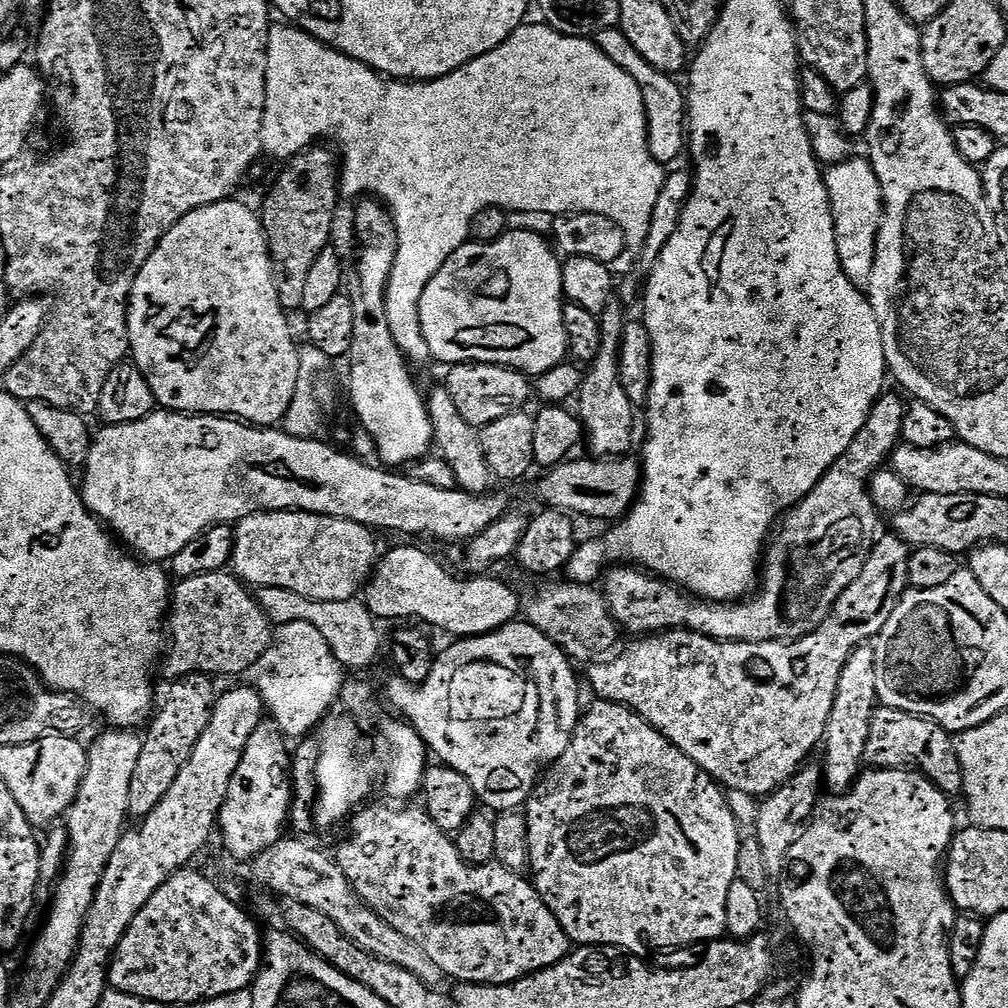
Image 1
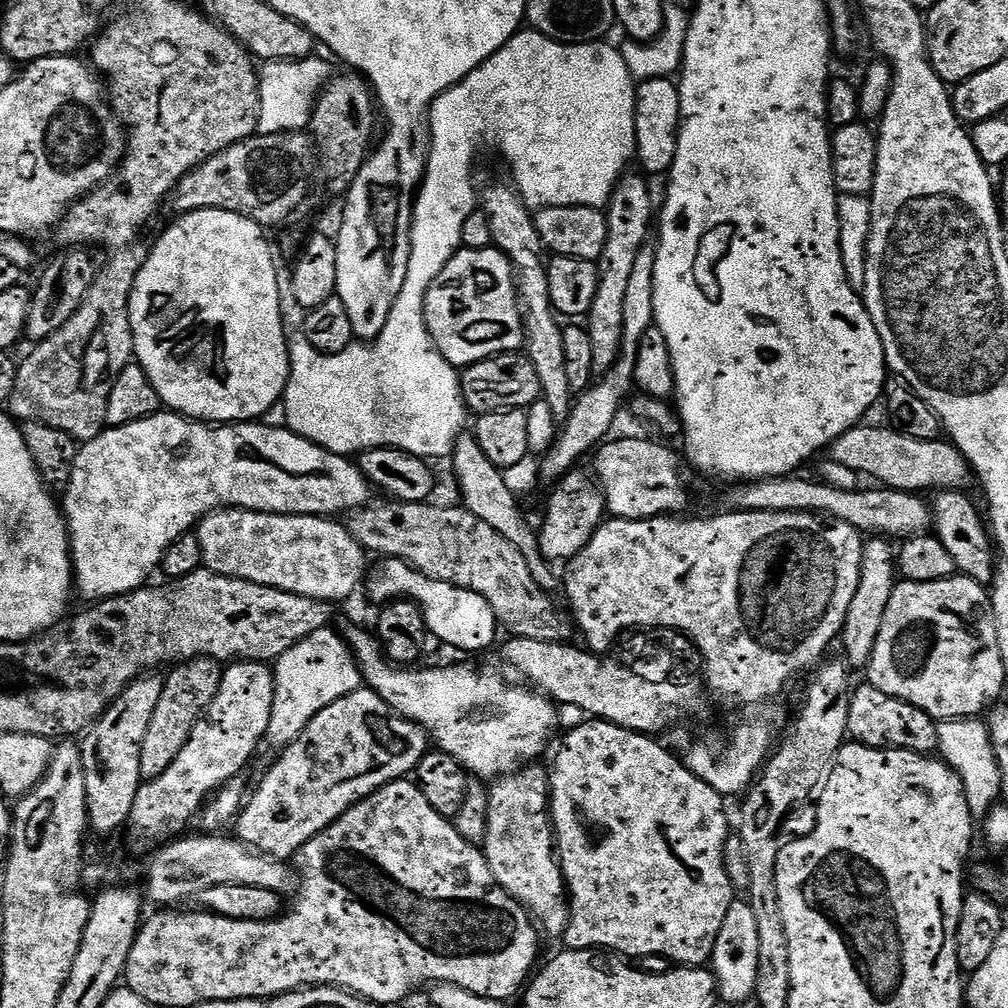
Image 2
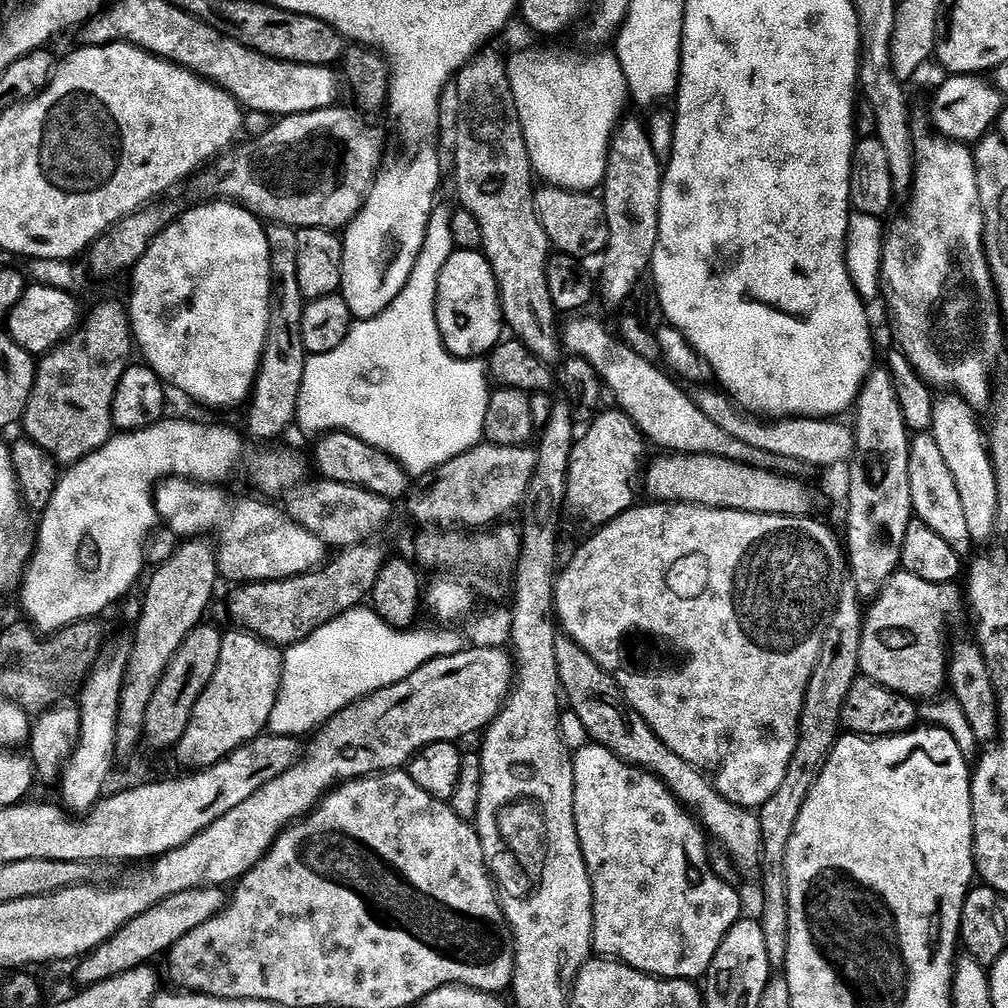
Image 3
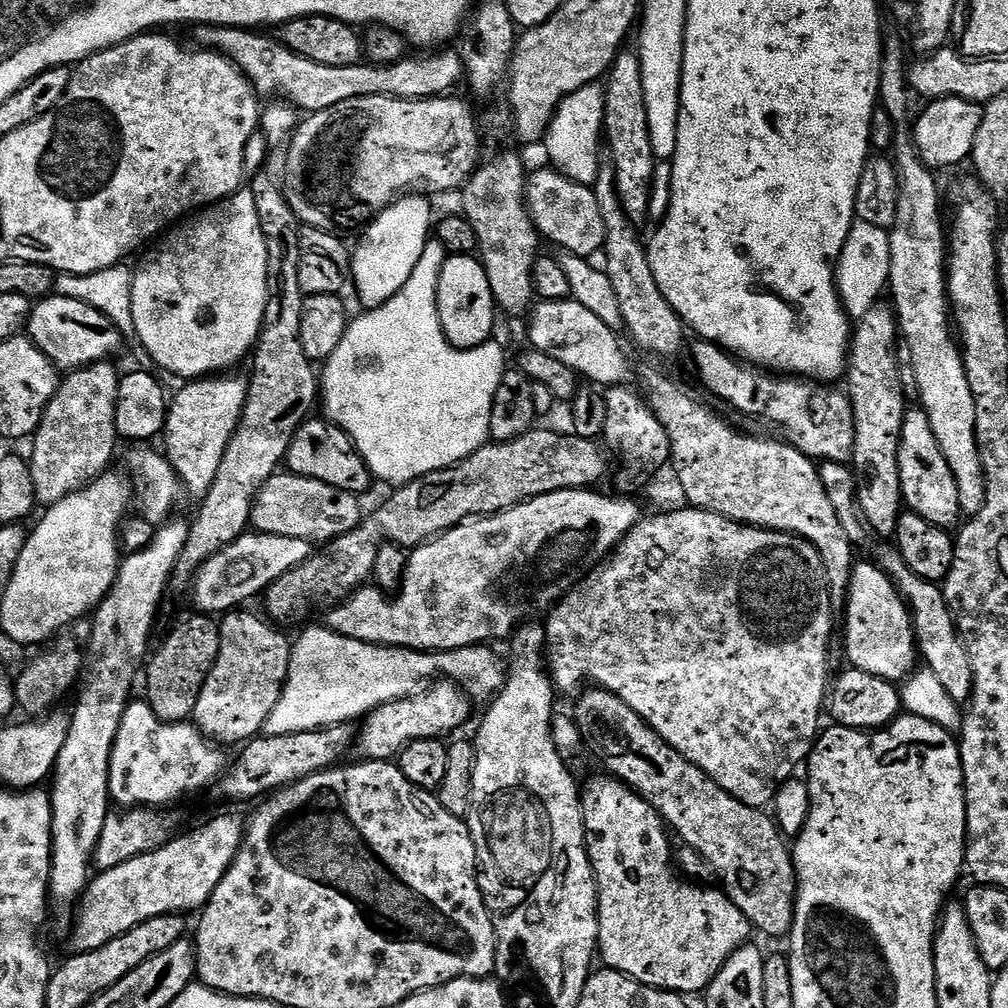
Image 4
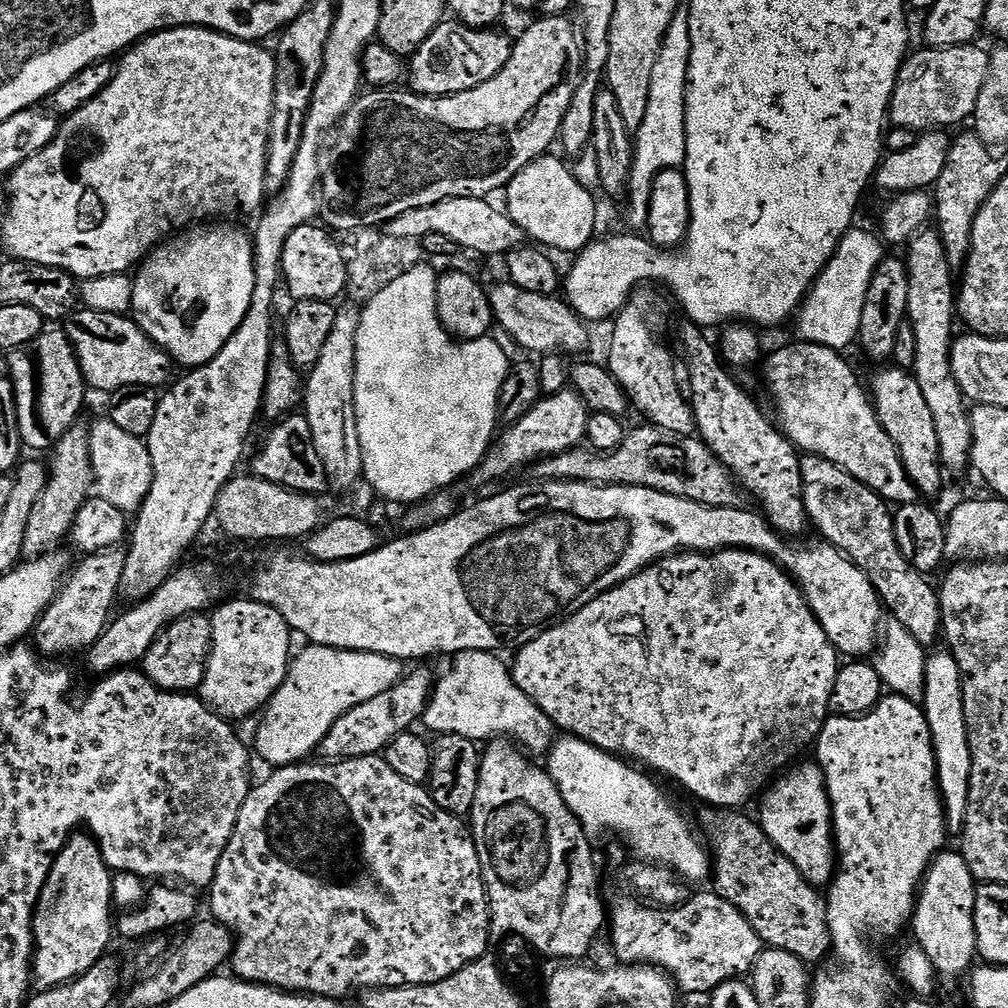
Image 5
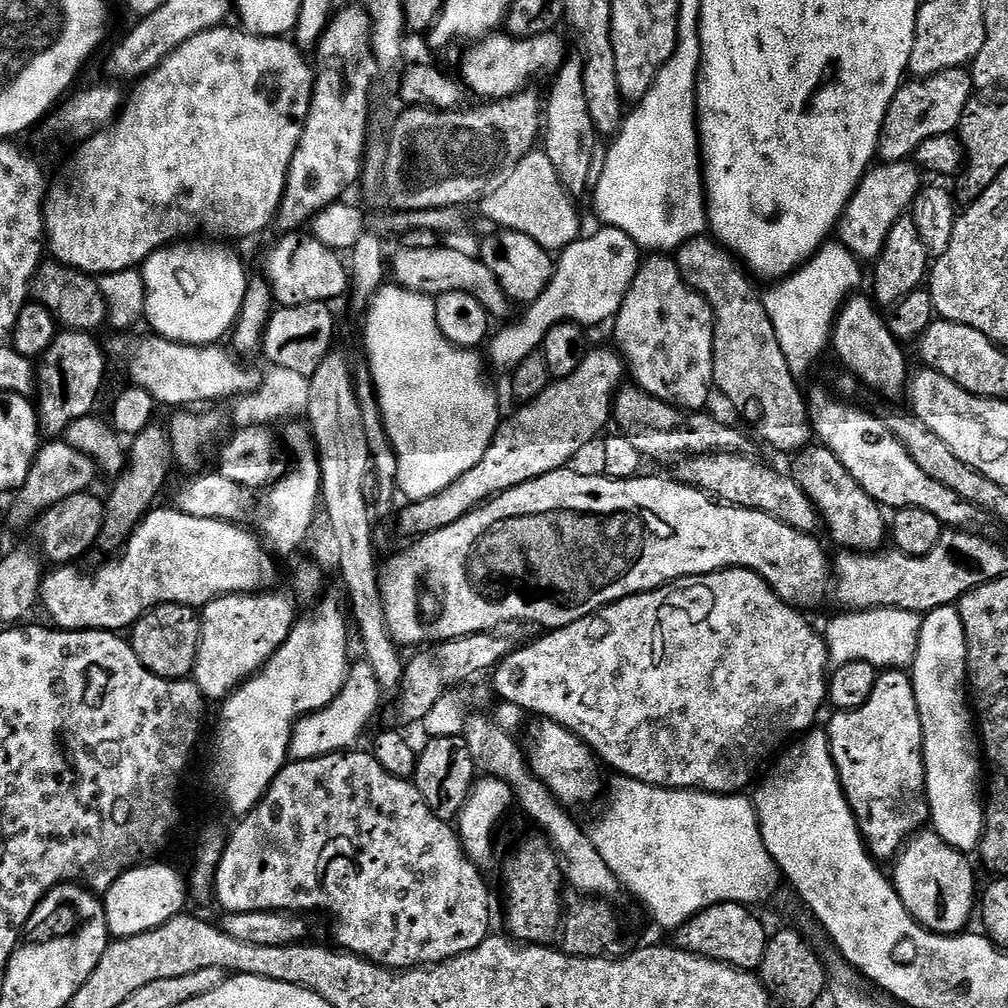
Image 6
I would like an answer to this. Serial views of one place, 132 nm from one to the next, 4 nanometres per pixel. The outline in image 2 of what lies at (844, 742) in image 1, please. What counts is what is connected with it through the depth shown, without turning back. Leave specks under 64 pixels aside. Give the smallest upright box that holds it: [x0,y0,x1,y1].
[840,536,896,669]

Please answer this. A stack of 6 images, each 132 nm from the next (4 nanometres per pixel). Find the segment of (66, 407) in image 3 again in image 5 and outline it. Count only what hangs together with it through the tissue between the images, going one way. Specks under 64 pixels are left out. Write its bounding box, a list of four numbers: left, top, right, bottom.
[24,426,94,558]

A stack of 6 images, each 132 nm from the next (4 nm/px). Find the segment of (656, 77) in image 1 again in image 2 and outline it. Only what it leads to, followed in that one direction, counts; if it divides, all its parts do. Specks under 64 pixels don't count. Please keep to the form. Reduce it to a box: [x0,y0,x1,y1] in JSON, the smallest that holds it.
[634,76,682,177]

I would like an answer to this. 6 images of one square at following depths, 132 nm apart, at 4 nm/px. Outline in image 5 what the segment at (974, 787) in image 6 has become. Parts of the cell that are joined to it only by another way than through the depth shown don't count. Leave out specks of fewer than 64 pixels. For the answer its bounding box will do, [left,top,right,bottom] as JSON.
[922,651,972,830]

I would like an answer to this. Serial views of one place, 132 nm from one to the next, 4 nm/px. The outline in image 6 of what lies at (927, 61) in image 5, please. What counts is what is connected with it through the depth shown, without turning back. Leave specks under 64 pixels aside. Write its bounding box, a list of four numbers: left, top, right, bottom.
[878,68,974,164]

